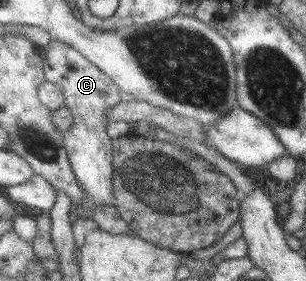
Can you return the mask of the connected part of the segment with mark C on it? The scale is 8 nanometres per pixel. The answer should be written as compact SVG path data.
M55 40L49 44L46 56L45 71L48 80L59 84L64 90L66 106L75 114L77 123L72 130L65 132L65 139L77 177L89 194L85 204L91 210L105 203L115 204L116 149L114 139L108 134L107 111L121 103L124 92L109 74L70 44Z

